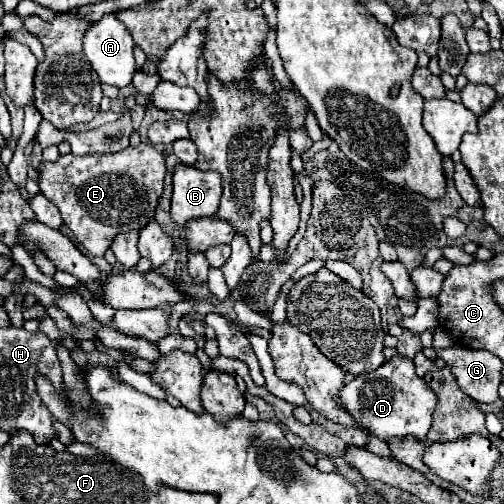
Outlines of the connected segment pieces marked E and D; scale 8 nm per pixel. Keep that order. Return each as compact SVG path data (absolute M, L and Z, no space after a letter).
M142 142L116 154L66 154L56 162L44 162L38 182L42 194L62 212L76 240L92 256L104 256L118 234L142 230L154 220L156 204L164 190L164 176L164 156L154 146Z
M404 356L388 360L384 366L372 372L356 376L352 382L344 384L338 396L338 406L348 410L350 416L370 434L388 442L390 438L416 438L426 440L426 434L432 426L432 412L436 408L436 394L428 384L416 376L414 364Z

